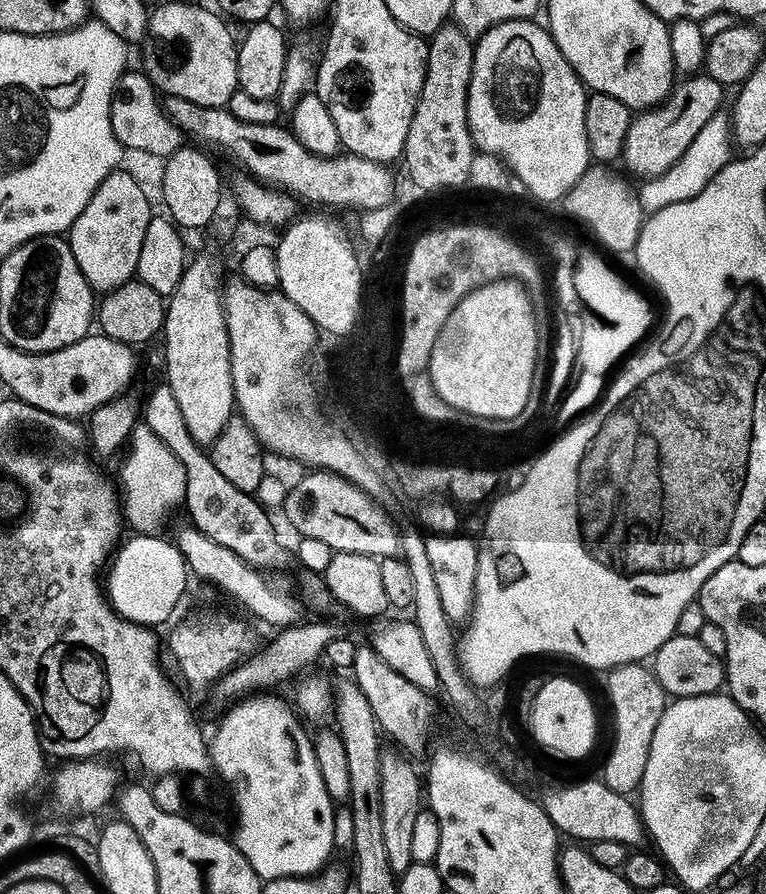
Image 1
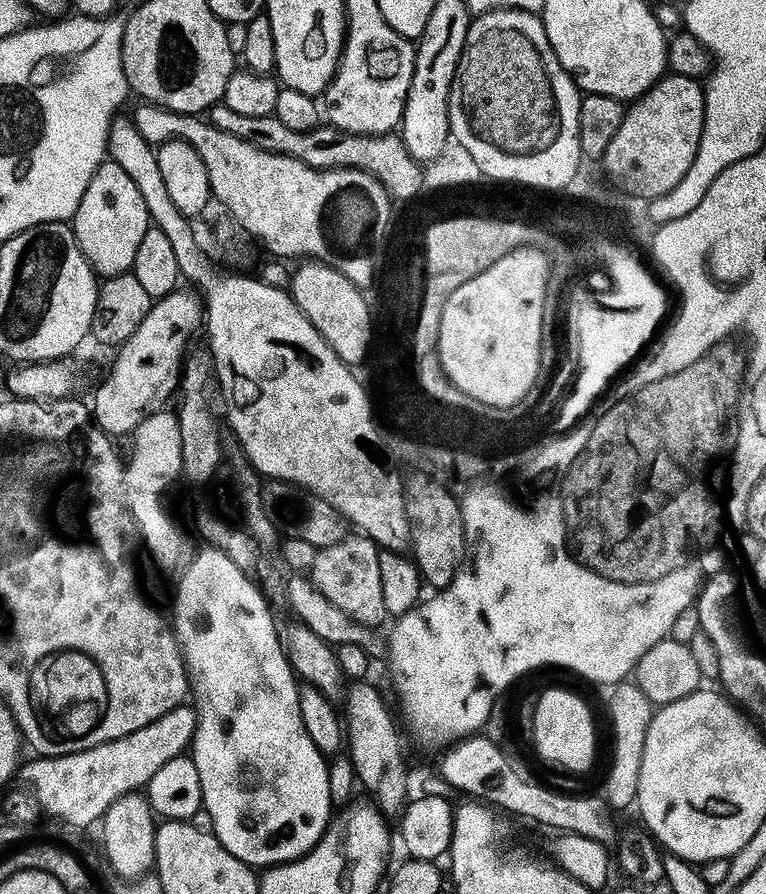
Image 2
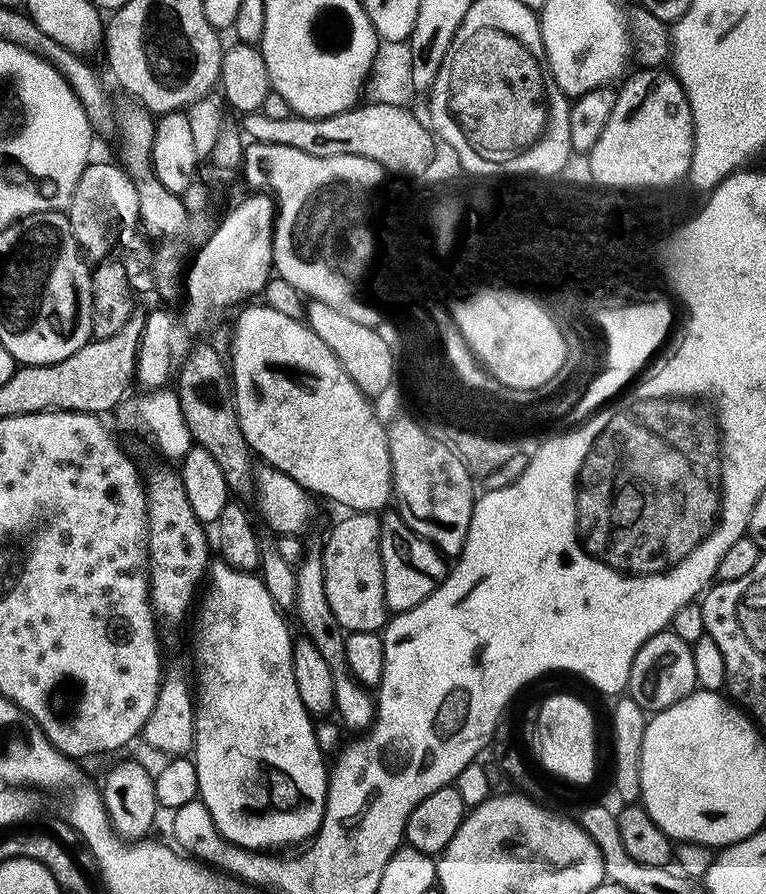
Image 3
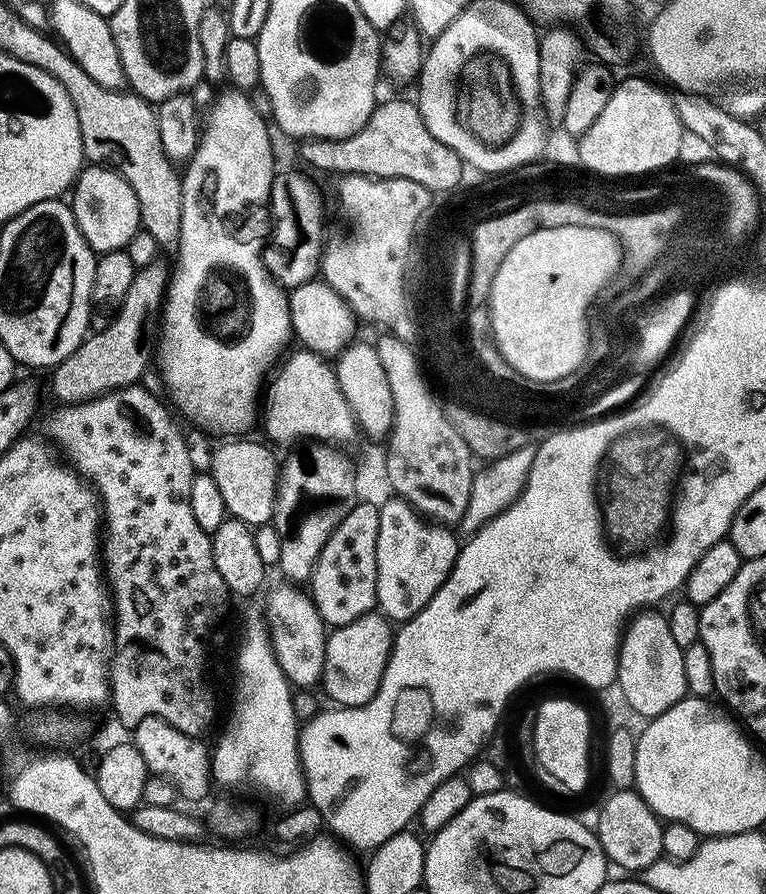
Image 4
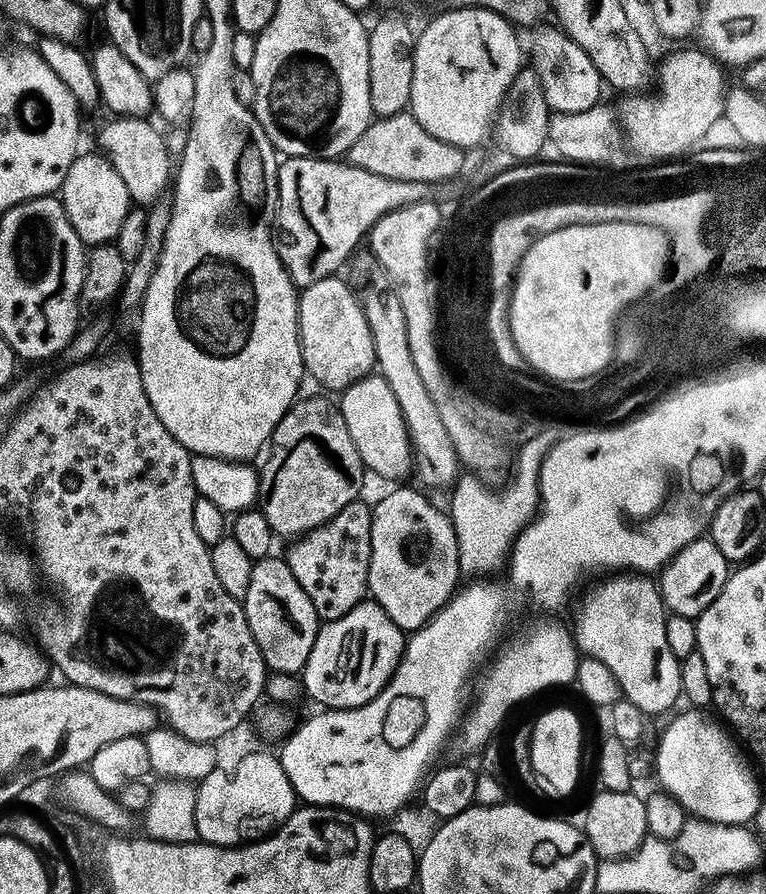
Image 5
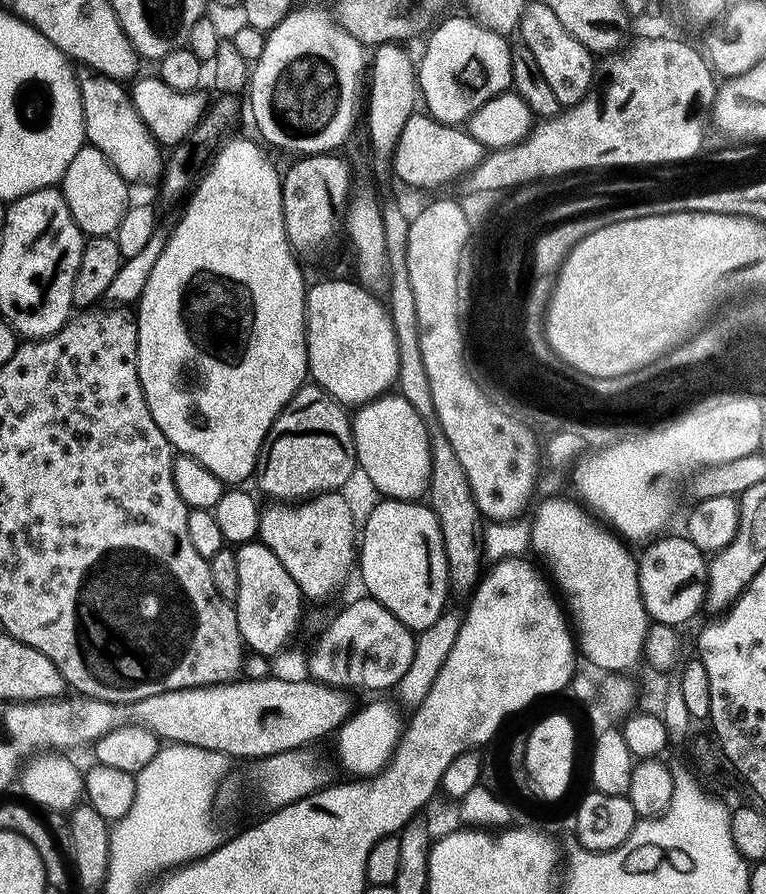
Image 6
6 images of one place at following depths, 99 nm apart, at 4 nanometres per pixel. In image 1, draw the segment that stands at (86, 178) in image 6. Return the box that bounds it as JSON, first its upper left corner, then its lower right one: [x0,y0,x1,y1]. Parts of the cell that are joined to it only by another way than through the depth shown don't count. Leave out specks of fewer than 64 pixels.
[66,171,154,294]

